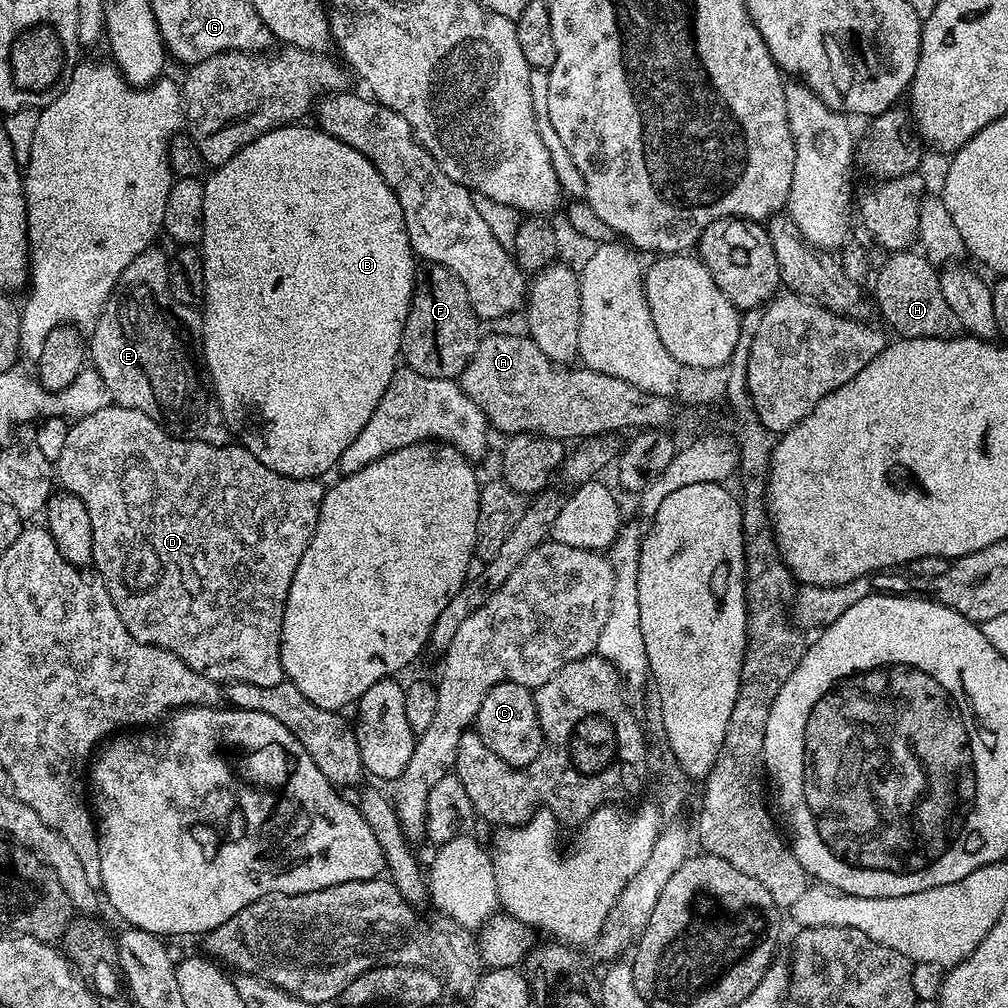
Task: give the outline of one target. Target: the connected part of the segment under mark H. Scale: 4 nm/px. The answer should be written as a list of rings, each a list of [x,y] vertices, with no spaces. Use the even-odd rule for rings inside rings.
[[[901,250],[899,252],[893,252],[887,257],[889,260],[881,266],[880,269],[875,269],[874,280],[876,276],[876,300],[874,296],[874,308],[880,311],[880,316],[885,320],[883,323],[896,331],[895,335],[897,337],[909,340],[910,338],[950,338],[951,336],[961,335],[962,329],[960,323],[958,322],[958,314],[954,314],[954,310],[950,310],[950,305],[946,303],[946,298],[942,298],[942,286],[940,285],[940,272],[938,271],[937,265],[934,265],[928,261],[923,254],[916,250]]]

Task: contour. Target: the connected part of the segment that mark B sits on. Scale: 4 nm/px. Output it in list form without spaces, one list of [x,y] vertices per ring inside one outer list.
[[[285,126],[282,128],[271,128],[269,132],[263,132],[254,142],[250,142],[234,158],[230,158],[226,163],[211,169],[212,177],[203,181],[204,186],[204,238],[202,241],[202,255],[204,257],[204,302],[202,305],[202,347],[204,349],[204,364],[208,372],[212,375],[212,391],[216,394],[216,400],[220,404],[220,409],[224,415],[224,420],[228,424],[229,433],[246,449],[262,466],[274,470],[283,476],[289,476],[295,480],[310,480],[323,477],[323,472],[328,472],[331,468],[335,469],[342,458],[342,450],[362,434],[362,426],[370,422],[370,414],[382,402],[382,394],[386,386],[390,386],[390,378],[394,378],[398,367],[398,361],[401,359],[400,343],[404,333],[404,323],[408,317],[408,307],[412,305],[412,289],[415,285],[418,275],[418,260],[410,246],[410,238],[406,230],[406,222],[402,214],[402,206],[390,190],[390,186],[382,178],[382,174],[373,166],[371,160],[367,160],[354,146],[346,146],[338,138],[320,131],[319,127],[300,128],[304,126]]]

